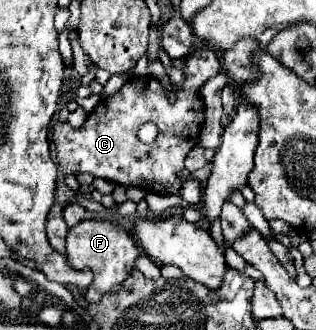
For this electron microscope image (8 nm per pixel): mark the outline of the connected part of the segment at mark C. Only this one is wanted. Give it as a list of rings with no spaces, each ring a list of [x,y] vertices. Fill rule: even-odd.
[[[198,48],[186,58],[186,78],[182,88],[176,88],[178,100],[172,104],[168,102],[160,80],[152,76],[128,80],[120,92],[100,100],[100,104],[88,114],[82,128],[74,130],[70,124],[62,122],[54,126],[58,164],[66,174],[90,172],[92,176],[110,180],[114,184],[136,186],[158,194],[178,194],[182,184],[178,172],[184,168],[186,154],[198,144],[204,122],[204,102],[198,90],[208,78],[216,76],[220,68],[222,66],[212,48]],[[146,122],[154,122],[158,126],[158,136],[152,144],[144,144],[136,134]]]

